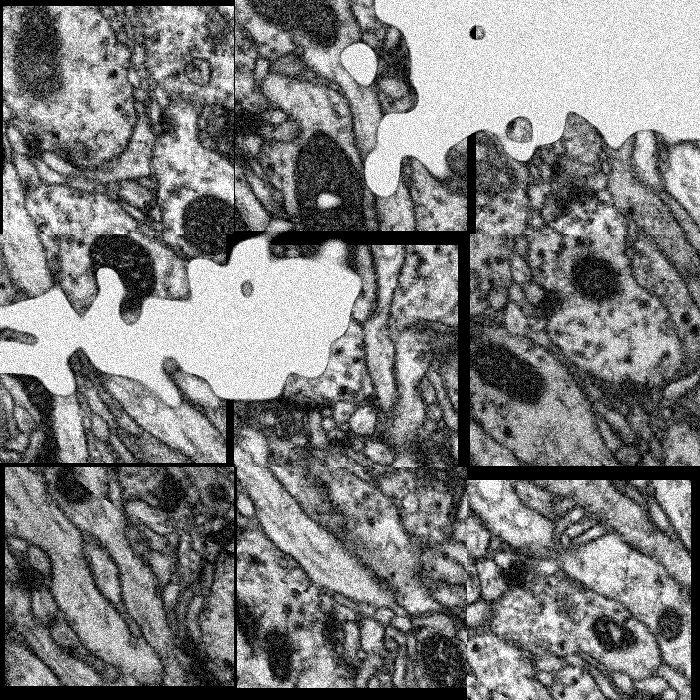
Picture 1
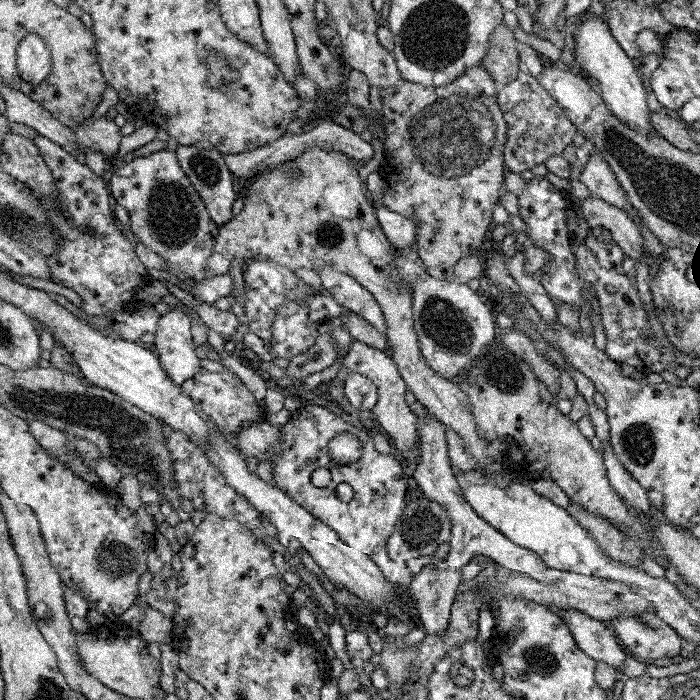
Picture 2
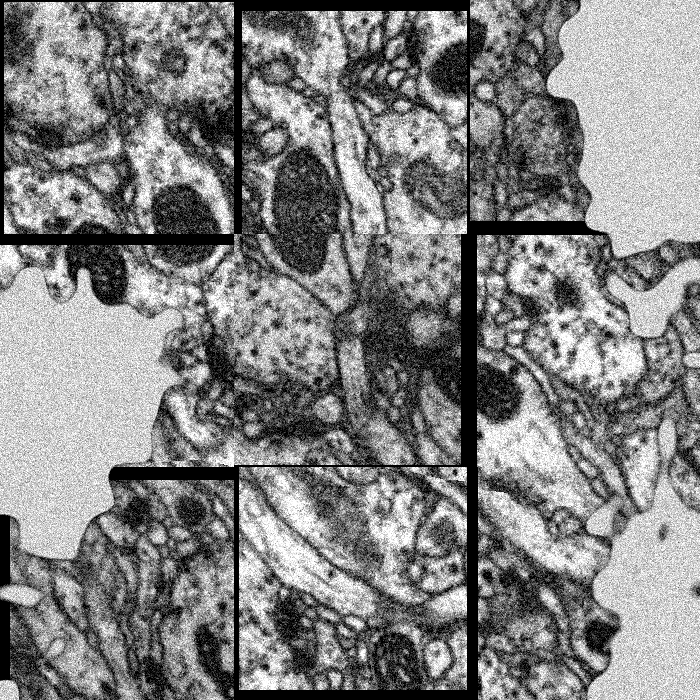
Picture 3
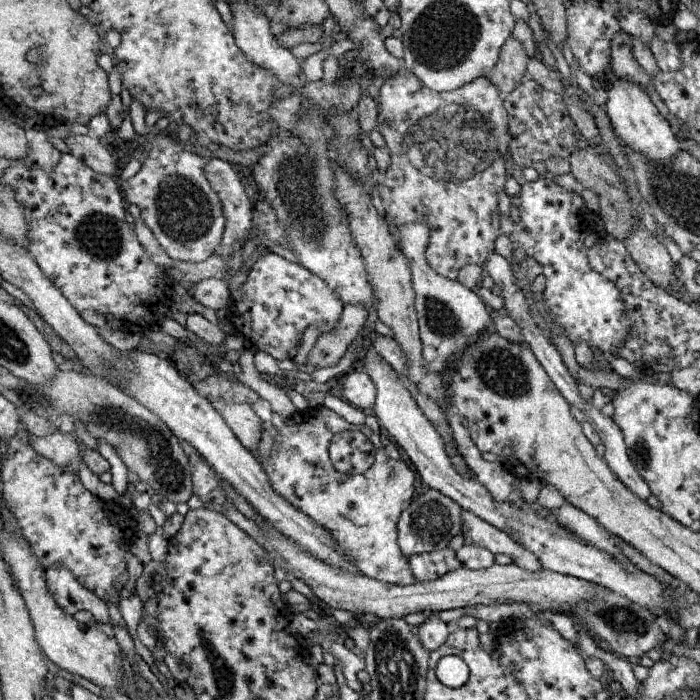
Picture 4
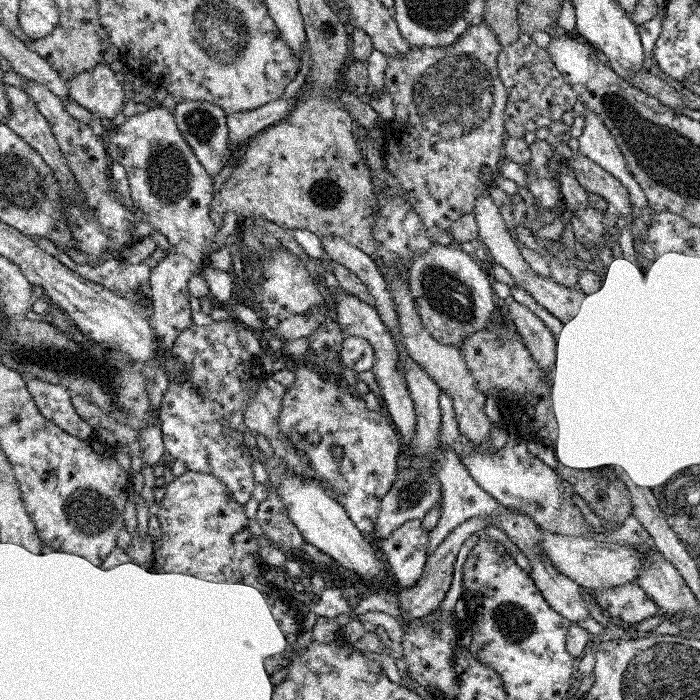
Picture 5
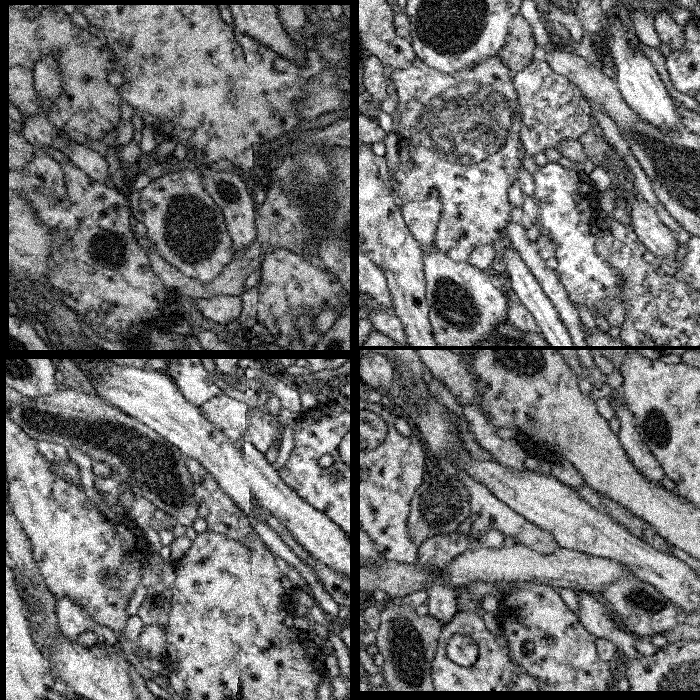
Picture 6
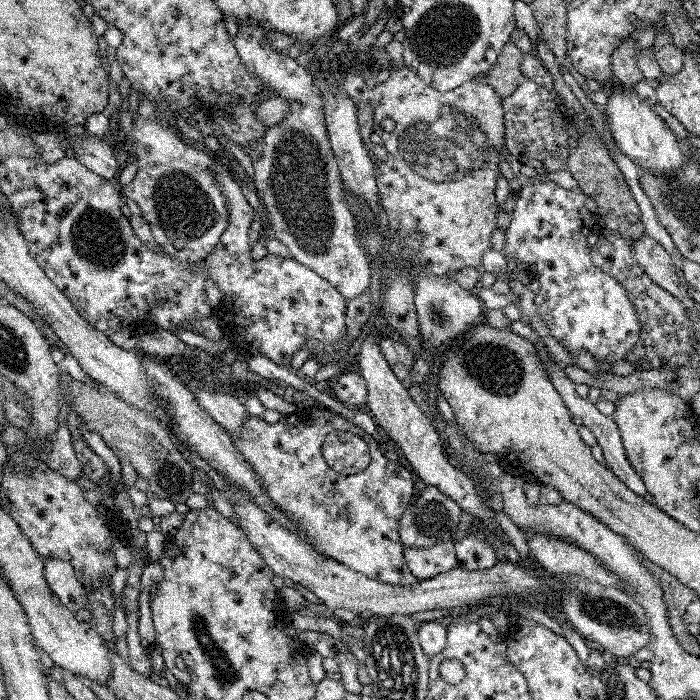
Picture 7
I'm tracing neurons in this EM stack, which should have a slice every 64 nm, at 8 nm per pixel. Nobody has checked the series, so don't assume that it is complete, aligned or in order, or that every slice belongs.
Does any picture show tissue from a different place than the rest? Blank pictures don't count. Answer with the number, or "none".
none

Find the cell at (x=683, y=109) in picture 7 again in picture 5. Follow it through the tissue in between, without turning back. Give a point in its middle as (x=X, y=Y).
(x=691, y=40)

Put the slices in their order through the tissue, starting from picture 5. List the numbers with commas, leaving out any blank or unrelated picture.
5, 2, 6, 4, 7, 3, 1

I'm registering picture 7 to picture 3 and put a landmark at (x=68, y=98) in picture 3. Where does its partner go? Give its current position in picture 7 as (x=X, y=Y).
(x=62, y=86)

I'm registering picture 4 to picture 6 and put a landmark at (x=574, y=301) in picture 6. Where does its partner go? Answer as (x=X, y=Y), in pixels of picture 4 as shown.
(x=566, y=318)

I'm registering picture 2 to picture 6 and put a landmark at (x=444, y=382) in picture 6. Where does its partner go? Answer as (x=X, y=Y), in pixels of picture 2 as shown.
(x=425, y=402)

